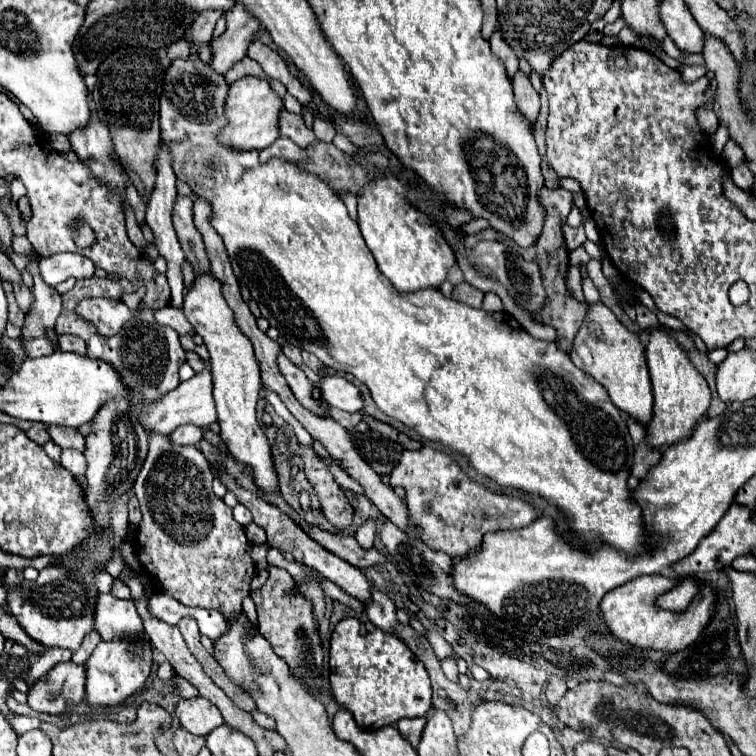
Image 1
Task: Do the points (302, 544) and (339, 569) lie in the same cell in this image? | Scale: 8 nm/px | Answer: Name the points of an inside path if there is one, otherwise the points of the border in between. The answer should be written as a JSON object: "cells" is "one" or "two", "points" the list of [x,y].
{"cells":"one","points":[[328,570]]}

